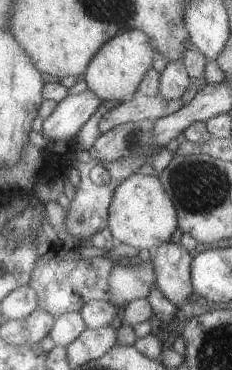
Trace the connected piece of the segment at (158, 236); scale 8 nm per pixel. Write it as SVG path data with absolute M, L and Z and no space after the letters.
M136 172L116 188L110 206L108 228L118 243L150 252L171 240L178 228L178 220L175 205L166 195L158 175L145 176Z

